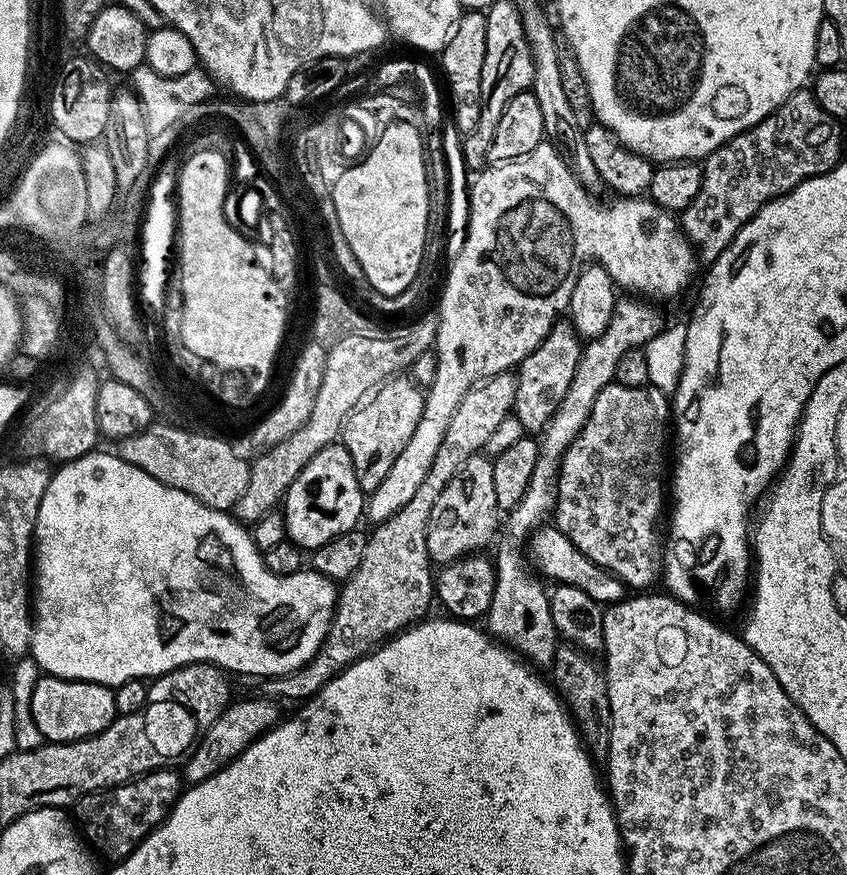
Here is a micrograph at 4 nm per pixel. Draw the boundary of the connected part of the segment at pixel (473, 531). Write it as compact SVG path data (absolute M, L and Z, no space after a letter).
M484 454L466 458L458 474L454 474L454 478L446 482L442 494L438 494L434 510L430 510L430 522L426 530L428 559L437 565L445 566L479 553L492 539L497 539L501 524L502 513L498 506L498 498L494 495L494 470L491 459Z

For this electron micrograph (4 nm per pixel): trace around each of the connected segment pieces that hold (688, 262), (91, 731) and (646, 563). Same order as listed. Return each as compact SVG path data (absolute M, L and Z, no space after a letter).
M551 142L534 146L530 154L517 160L493 163L477 176L480 177L472 184L468 233L464 236L460 253L448 268L448 281L440 296L434 345L438 375L426 389L424 413L414 428L414 434L410 434L410 442L406 442L402 454L394 458L378 490L366 496L366 516L376 526L398 514L398 510L402 510L402 506L414 498L418 486L422 486L430 465L438 455L438 446L442 446L446 426L450 426L450 418L454 418L454 410L458 410L458 402L462 402L462 398L466 398L470 389L481 380L519 366L567 313L570 290L574 290L574 282L582 266L596 261L608 271L613 284L625 284L632 291L629 293L644 298L661 296L664 300L682 295L696 272L696 250L673 213L644 196L613 199L613 204L603 212L592 201L593 193L581 186L578 178L574 178L568 163Z
M47 674L41 675L34 686L30 710L34 714L34 726L38 726L45 741L53 744L65 744L98 734L117 717L114 691L109 685L85 680L63 680Z
M615 382L607 384L598 392L598 397L594 398L594 405L591 407L590 417L586 420L579 434L575 436L574 442L564 451L563 458L560 460L559 474L556 477L556 502L553 508L552 520L554 526L564 534L574 546L586 554L592 562L598 563L603 569L610 570L627 587L634 590L646 590L653 587L663 571L662 561L662 538L658 536L658 520L662 510L666 508L666 460L664 450L666 448L666 432L670 430L671 405L667 393L658 390L657 387L648 385L646 387L628 387Z

